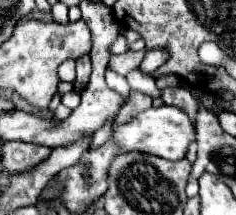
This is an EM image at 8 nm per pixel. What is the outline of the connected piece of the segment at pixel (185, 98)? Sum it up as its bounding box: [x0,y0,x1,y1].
[163,88,199,126]

